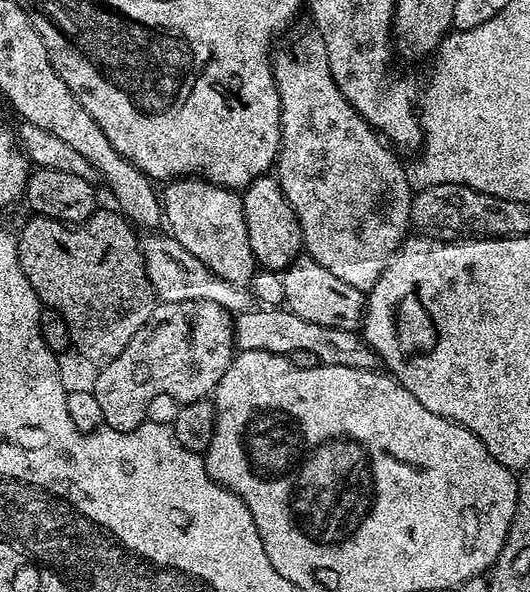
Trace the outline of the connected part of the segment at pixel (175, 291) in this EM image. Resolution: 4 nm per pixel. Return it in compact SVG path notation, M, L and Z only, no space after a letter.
M148 234L145 235L148 237L143 237L142 251L144 253L146 274L150 278L153 290L156 291L156 295L161 301L190 302L191 300L201 300L202 302L218 302L218 306L222 306L233 314L249 311L249 309L253 307L254 297L245 285L226 282L226 278L218 278L218 274L214 274L206 265L202 262L198 262L198 258L194 258L194 254L190 254L190 250L186 250L186 246L182 246L182 242L175 240L172 235L152 235L156 234Z

